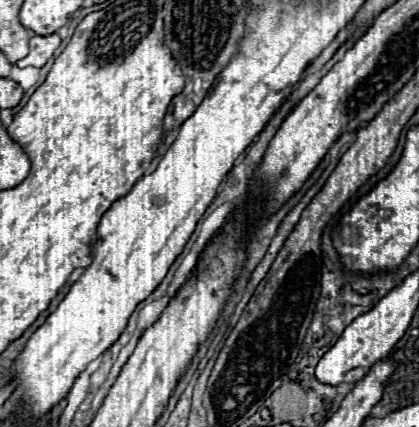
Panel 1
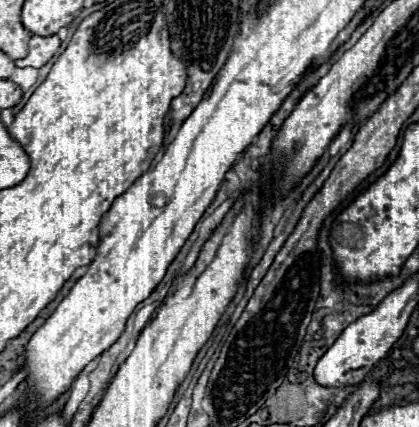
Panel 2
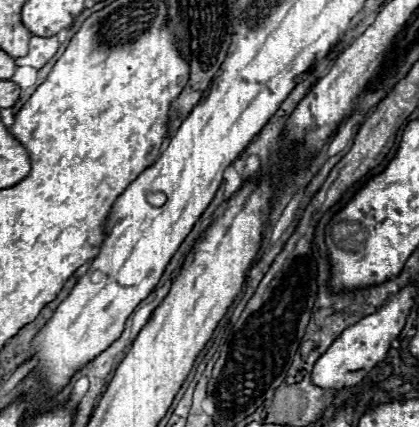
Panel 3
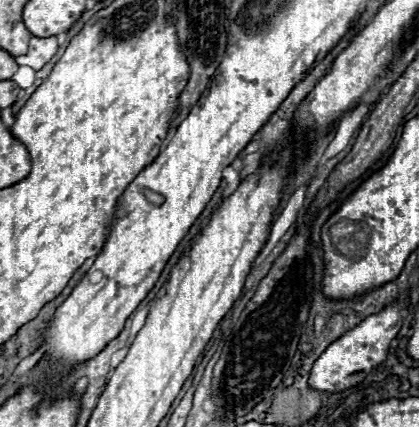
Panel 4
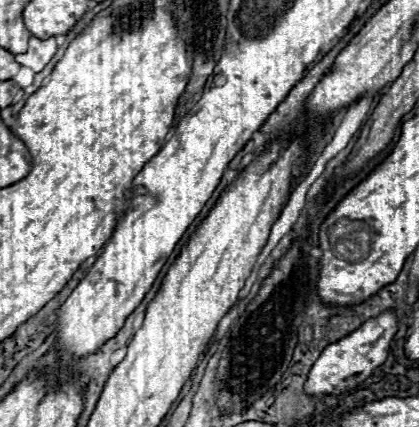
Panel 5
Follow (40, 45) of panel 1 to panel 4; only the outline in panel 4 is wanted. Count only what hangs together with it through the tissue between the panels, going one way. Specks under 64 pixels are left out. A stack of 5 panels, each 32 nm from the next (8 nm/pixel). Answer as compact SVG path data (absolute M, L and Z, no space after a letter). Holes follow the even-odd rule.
M32 36L30 38L30 50L28 50L28 54L18 56L16 62L20 66L30 66L34 70L40 70L46 62L50 62L50 58L56 54L56 50L58 50L56 36L50 36L50 38Z

